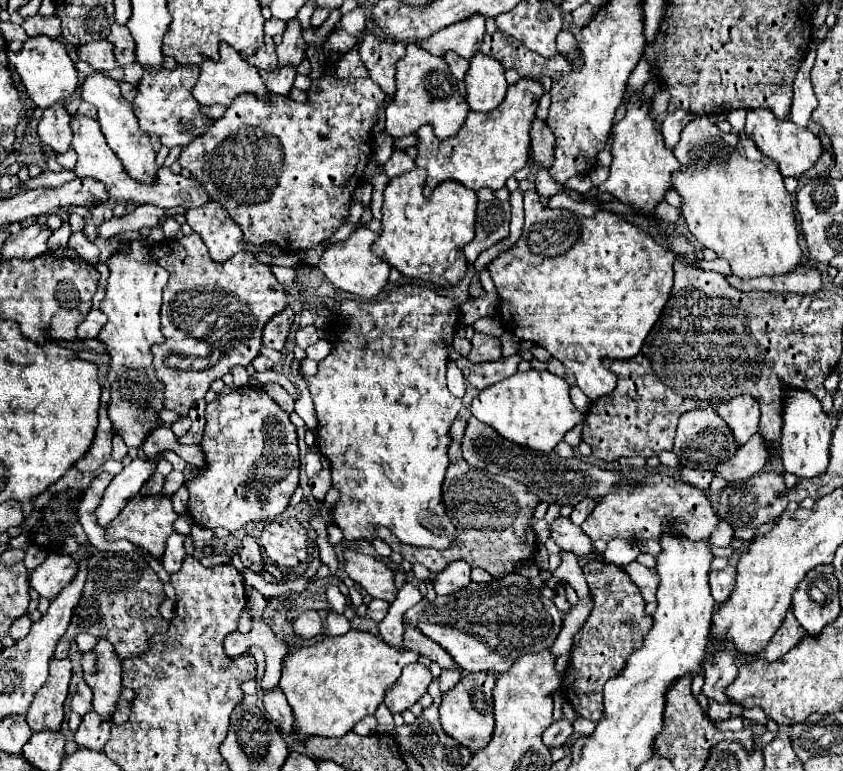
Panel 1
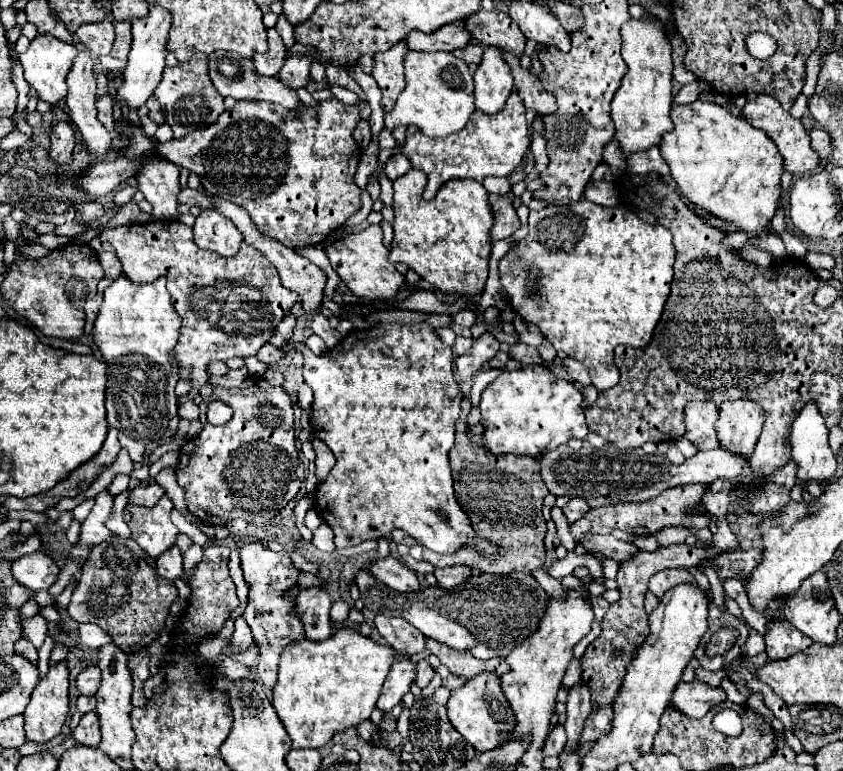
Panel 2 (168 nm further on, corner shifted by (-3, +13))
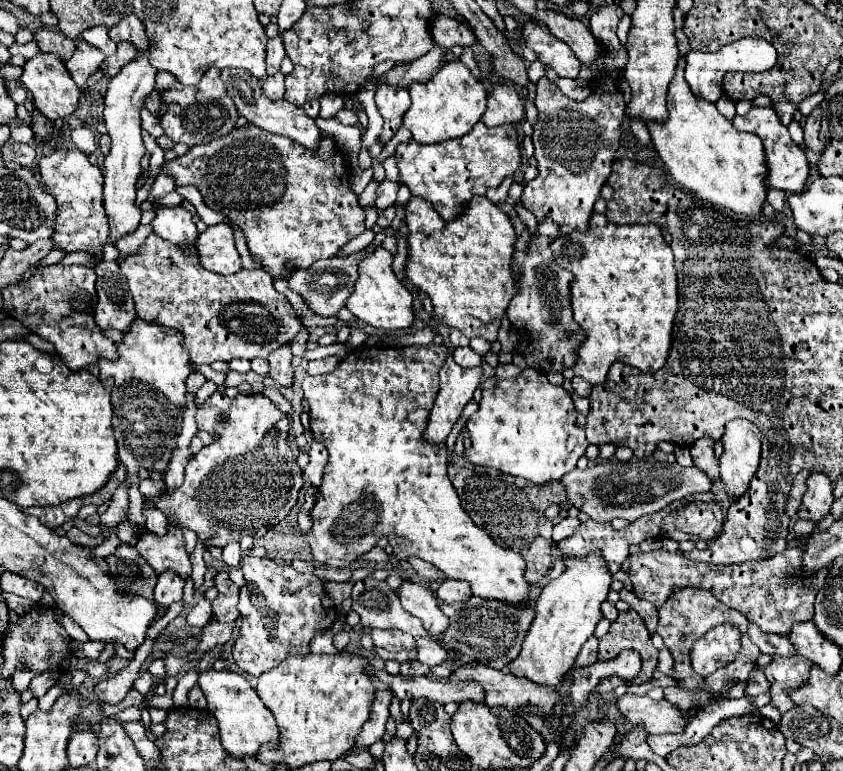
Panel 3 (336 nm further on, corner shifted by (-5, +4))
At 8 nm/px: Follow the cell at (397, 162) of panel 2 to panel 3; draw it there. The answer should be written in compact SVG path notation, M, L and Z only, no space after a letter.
M384 179L380 185L378 185L378 189L376 189L376 203L374 203L374 207L376 209L388 209L388 207L392 207L394 203L396 203L396 193L398 193L398 183L392 183L392 181L388 181L388 179Z

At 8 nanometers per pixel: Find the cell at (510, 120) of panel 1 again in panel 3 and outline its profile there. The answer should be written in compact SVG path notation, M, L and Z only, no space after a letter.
M482 121L474 129L454 141L438 145L420 145L416 141L400 143L396 147L396 161L400 169L400 181L408 185L414 197L430 201L436 211L452 221L462 215L474 195L486 195L490 187L498 187L508 175L520 167L520 145L516 127L484 127Z

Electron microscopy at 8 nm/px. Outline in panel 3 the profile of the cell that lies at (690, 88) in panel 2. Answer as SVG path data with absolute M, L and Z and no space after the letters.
M744 37L736 43L728 43L724 45L720 51L716 53L700 53L700 51L690 51L686 55L686 83L690 85L692 93L708 99L712 103L716 103L722 97L722 79L728 71L750 71L750 73L762 73L768 71L776 65L776 49L764 41L764 39L756 39L756 37Z

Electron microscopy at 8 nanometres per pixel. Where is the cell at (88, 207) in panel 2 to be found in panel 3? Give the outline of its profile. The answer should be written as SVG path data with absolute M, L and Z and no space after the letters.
M56 149L38 161L40 185L56 199L56 227L50 237L54 249L66 253L86 251L94 255L94 263L102 261L102 249L108 243L108 221L102 207L104 175L100 167L88 161L88 155L78 149Z

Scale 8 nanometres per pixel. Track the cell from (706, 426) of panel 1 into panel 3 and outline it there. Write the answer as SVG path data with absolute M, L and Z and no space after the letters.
M708 437L698 439L696 443L690 445L690 453L692 453L692 459L694 459L694 467L704 471L712 479L712 483L718 481L718 459L714 457L712 439L708 439Z

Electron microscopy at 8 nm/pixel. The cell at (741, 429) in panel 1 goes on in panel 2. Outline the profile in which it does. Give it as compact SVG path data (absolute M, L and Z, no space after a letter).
M740 398L734 402L720 404L718 418L718 438L726 450L740 456L750 456L758 434L762 432L764 410L758 402Z

